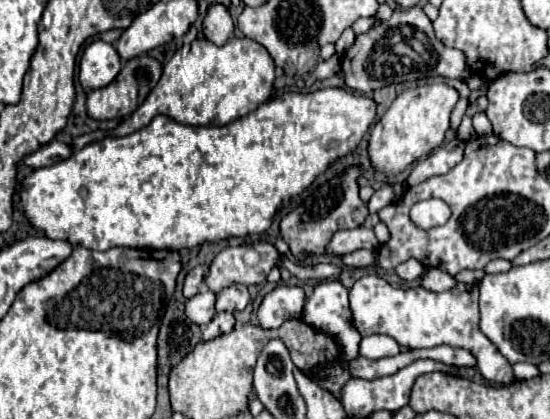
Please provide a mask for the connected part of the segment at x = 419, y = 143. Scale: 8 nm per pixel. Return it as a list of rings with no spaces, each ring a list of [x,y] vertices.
[[[428,83],[400,93],[372,131],[368,147],[372,165],[388,175],[396,175],[414,159],[420,159],[440,147],[446,131],[450,129],[450,115],[458,99],[458,91],[446,83]]]

